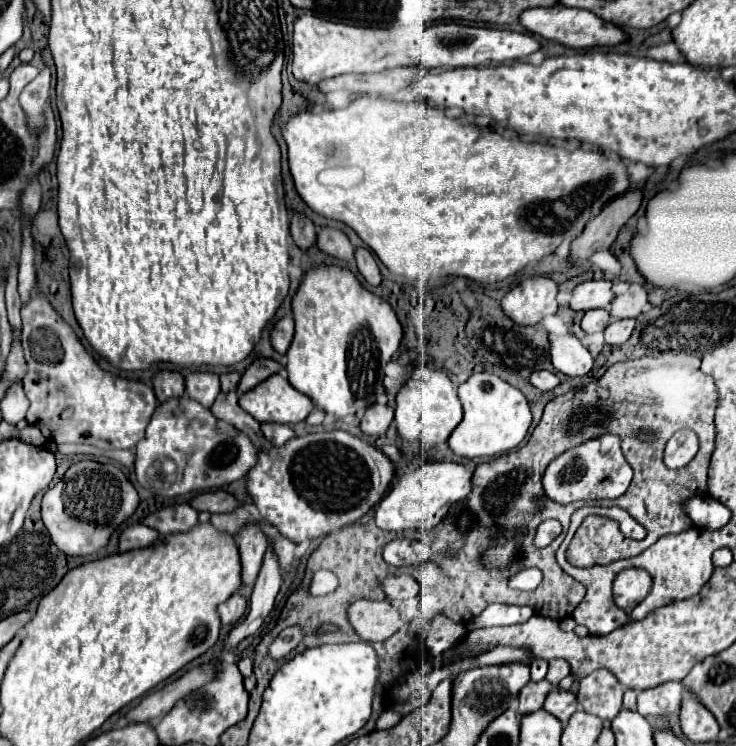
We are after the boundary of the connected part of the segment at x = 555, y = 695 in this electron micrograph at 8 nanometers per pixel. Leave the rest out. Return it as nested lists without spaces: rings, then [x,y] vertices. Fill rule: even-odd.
[[[554,687],[554,689],[548,693],[546,701],[544,701],[544,709],[546,709],[548,713],[552,713],[554,717],[558,717],[558,719],[566,725],[568,719],[570,719],[570,715],[572,715],[574,711],[578,711],[576,695],[574,695],[572,691],[564,691],[564,689],[560,689],[560,687]]]

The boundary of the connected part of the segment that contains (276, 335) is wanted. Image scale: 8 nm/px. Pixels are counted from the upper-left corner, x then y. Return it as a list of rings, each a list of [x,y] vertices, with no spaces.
[[[284,315],[284,317],[278,319],[276,325],[272,327],[272,331],[270,331],[270,343],[272,343],[272,347],[274,347],[280,355],[284,355],[284,353],[288,351],[288,345],[290,345],[290,341],[292,341],[292,335],[294,335],[294,321],[292,321],[290,315]]]

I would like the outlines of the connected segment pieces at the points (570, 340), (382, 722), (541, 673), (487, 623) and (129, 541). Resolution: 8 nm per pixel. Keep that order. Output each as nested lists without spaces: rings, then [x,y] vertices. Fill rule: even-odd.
[[[548,335],[550,341],[550,359],[556,371],[568,377],[582,377],[592,369],[592,355],[590,351],[576,339],[576,335]]]
[[[384,711],[384,713],[378,717],[378,721],[376,721],[376,729],[390,729],[390,727],[394,727],[400,719],[402,719],[402,717],[398,717],[398,713],[394,713],[394,711]]]
[[[534,659],[534,663],[530,665],[532,667],[532,681],[542,681],[544,677],[546,677],[546,669],[548,669],[548,665],[546,665],[548,661],[546,659]]]
[[[490,605],[484,613],[474,617],[466,627],[468,631],[484,629],[484,627],[498,627],[498,625],[514,625],[524,623],[534,615],[528,607],[516,607],[516,605]]]
[[[134,523],[128,525],[120,537],[118,537],[118,549],[120,551],[130,551],[130,549],[138,549],[138,547],[148,547],[160,541],[160,533],[156,533],[154,529],[148,529],[142,523]]]

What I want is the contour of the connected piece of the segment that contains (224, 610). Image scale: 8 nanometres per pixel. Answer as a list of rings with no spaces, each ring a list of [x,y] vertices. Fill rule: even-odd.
[[[234,593],[228,601],[224,601],[220,607],[218,607],[218,613],[220,613],[220,619],[222,619],[222,625],[234,625],[240,621],[240,617],[246,613],[246,599],[240,595],[240,593]]]

